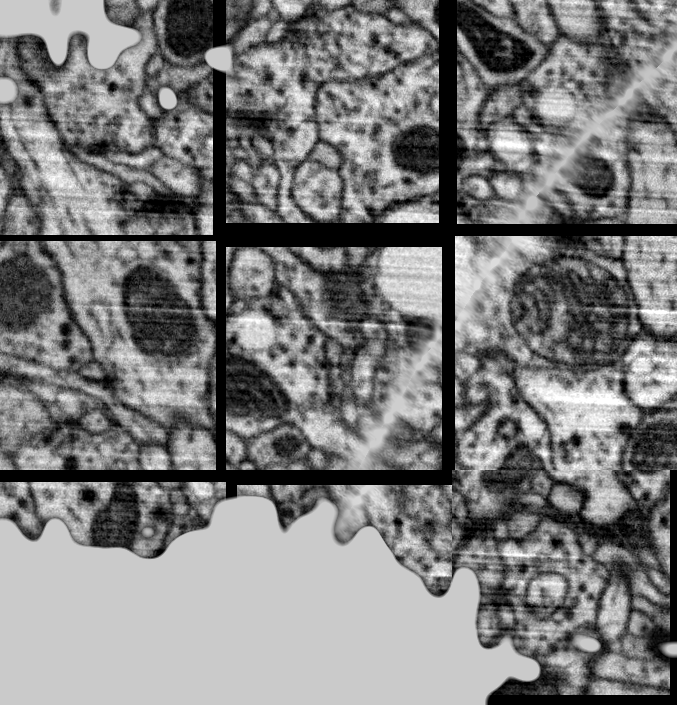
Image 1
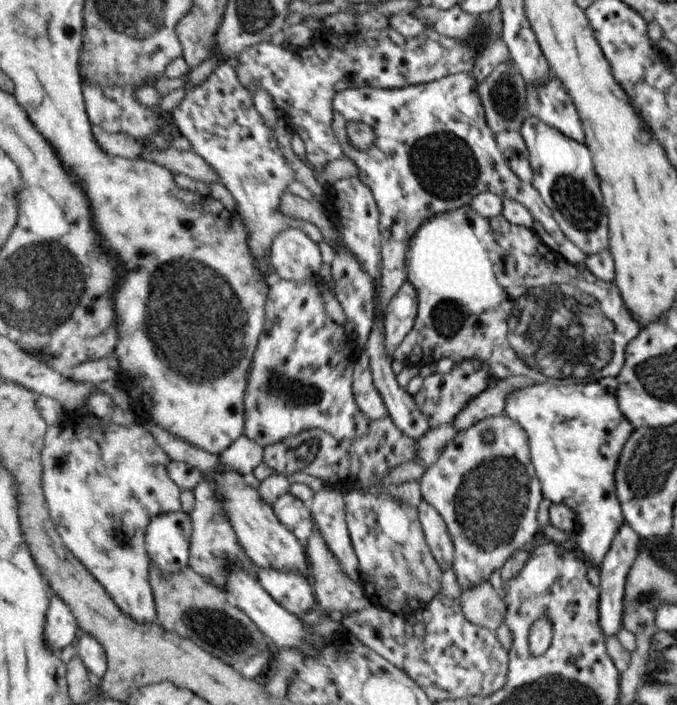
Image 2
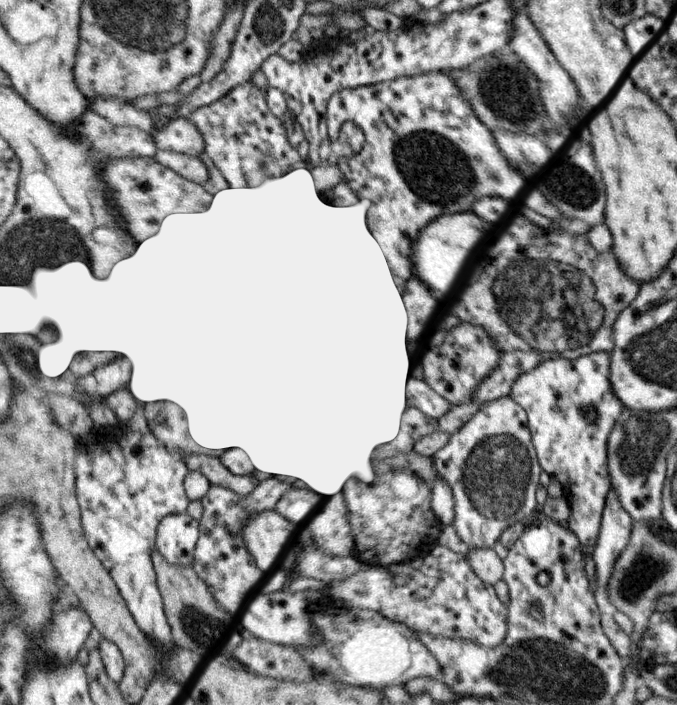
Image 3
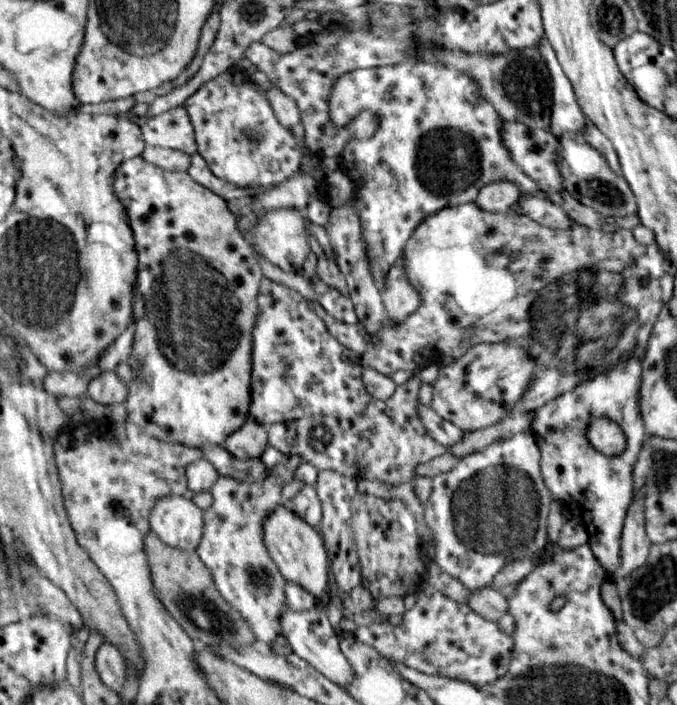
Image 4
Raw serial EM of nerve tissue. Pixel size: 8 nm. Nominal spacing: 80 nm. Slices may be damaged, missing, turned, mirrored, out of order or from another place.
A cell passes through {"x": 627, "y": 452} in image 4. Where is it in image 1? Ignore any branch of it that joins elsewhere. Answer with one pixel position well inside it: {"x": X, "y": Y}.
{"x": 590, "y": 417}

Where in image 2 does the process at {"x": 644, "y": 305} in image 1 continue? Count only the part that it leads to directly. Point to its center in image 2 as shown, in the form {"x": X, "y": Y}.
{"x": 650, "y": 215}

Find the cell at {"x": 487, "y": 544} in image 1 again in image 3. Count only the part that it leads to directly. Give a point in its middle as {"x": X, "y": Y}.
{"x": 488, "y": 564}

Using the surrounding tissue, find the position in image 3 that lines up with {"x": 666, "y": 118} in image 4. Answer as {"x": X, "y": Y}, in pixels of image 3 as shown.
{"x": 654, "y": 96}

